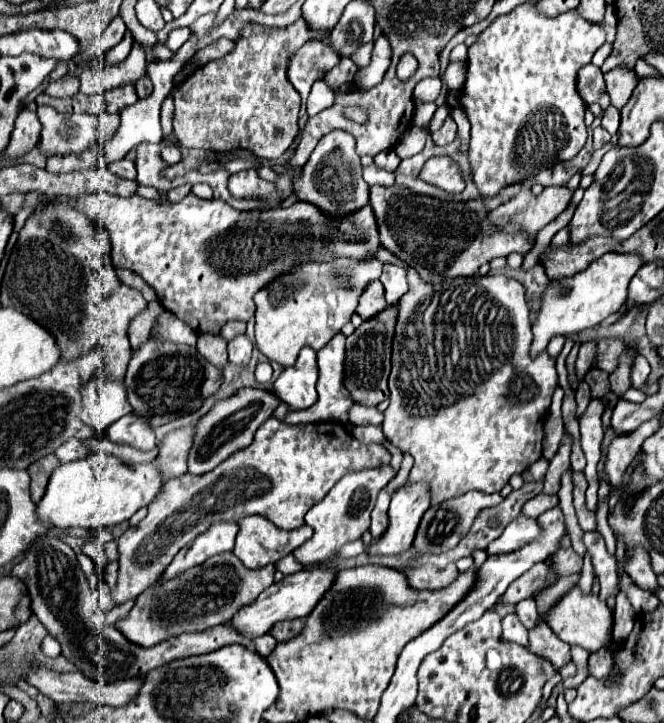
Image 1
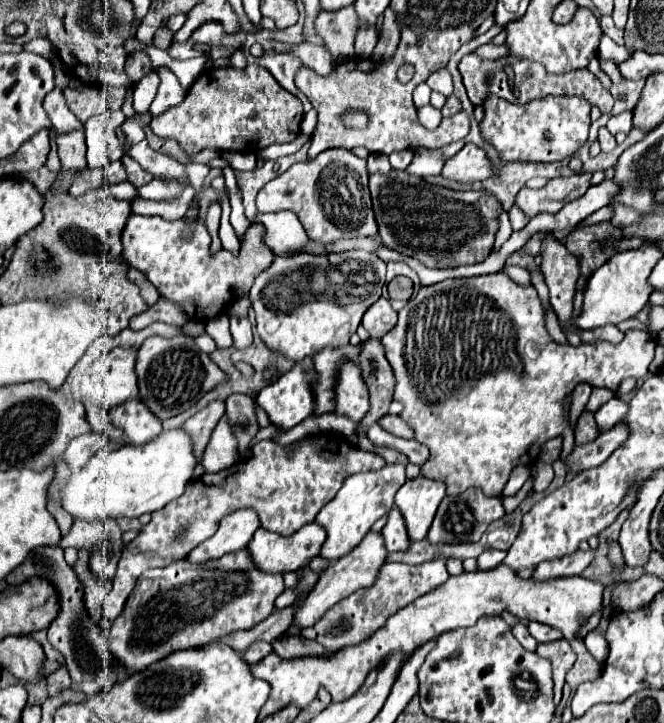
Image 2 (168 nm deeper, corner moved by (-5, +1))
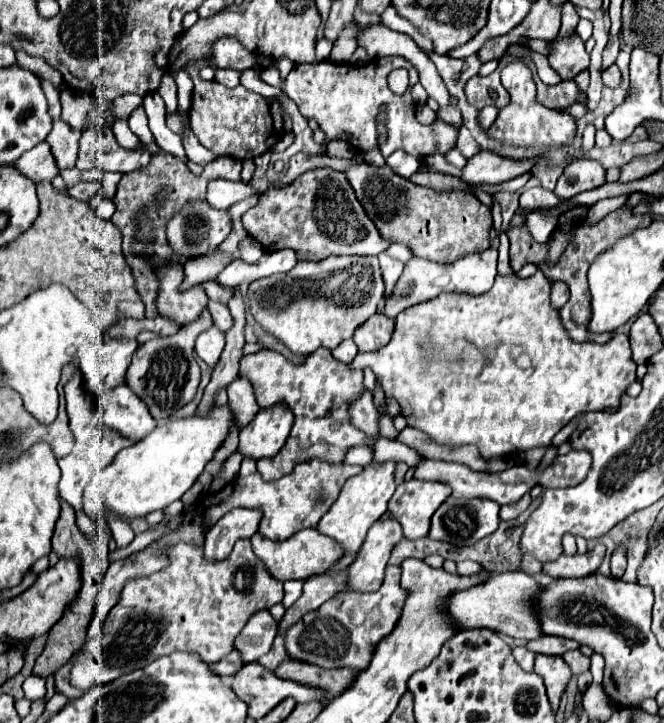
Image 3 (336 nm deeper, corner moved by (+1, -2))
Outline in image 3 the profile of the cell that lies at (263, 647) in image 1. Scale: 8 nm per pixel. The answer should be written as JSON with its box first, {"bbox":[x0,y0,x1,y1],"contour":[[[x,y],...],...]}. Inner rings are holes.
{"bbox":[211,650,243,676],"contour":[[[233,650],[229,656],[225,656],[223,660],[215,662],[211,666],[213,666],[213,672],[217,672],[217,676],[233,676],[243,666],[243,662],[241,662],[239,652]]]}

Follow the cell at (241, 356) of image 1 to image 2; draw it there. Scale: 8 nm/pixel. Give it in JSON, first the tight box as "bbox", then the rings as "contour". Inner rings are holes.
{"bbox":[231,317,253,351],"contour":[[[231,317],[231,335],[233,335],[233,349],[243,351],[253,345],[253,331],[247,319]]]}

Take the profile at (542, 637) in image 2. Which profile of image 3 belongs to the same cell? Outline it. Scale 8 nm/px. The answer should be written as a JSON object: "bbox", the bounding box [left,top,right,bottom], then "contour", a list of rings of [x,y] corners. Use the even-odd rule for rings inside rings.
{"bbox":[527,636,581,656],"contour":[[[541,636],[537,640],[531,640],[527,644],[529,650],[535,654],[547,654],[547,656],[563,656],[567,650],[579,650],[581,644],[567,640],[567,638],[557,638],[557,636]]]}

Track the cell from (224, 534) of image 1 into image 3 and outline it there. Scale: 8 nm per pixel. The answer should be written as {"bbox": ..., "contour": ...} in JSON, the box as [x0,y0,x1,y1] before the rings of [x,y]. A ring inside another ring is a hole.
{"bbox":[205,508,263,560],"contour":[[[235,508],[227,512],[205,536],[205,556],[209,560],[225,560],[235,542],[241,538],[251,538],[259,530],[263,512]]]}

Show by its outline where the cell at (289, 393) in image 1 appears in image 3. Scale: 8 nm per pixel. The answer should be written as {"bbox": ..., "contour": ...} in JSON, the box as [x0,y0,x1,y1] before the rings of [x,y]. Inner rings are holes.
{"bbox":[237,406,293,460],"contour":[[[273,406],[269,410],[259,410],[255,420],[241,428],[237,452],[243,458],[261,460],[273,458],[285,444],[293,424],[293,414],[285,406]]]}

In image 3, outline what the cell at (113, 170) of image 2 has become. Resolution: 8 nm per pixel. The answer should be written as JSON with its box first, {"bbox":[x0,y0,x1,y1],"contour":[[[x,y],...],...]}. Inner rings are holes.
{"bbox":[67,182,99,202],"contour":[[[81,182],[81,184],[67,188],[67,192],[69,192],[69,196],[87,202],[91,196],[95,196],[99,192],[99,182]]]}

